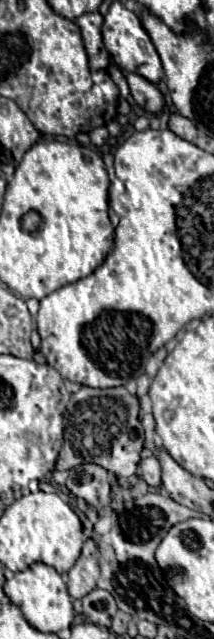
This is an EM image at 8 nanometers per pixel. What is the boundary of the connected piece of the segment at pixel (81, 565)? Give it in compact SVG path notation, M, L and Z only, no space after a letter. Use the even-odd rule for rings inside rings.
M87 539L81 551L81 557L67 573L67 587L73 599L83 599L89 591L97 587L97 579L99 579L97 557L99 557L97 545L93 543L93 539Z

